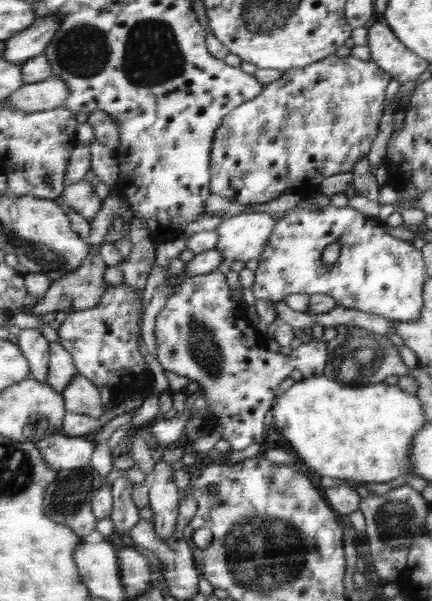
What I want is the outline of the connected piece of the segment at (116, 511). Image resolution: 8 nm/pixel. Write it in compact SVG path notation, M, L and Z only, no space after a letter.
M119 478L110 484L113 506L109 518L113 521L115 532L129 532L141 519L139 508L131 498L133 484L128 479Z

